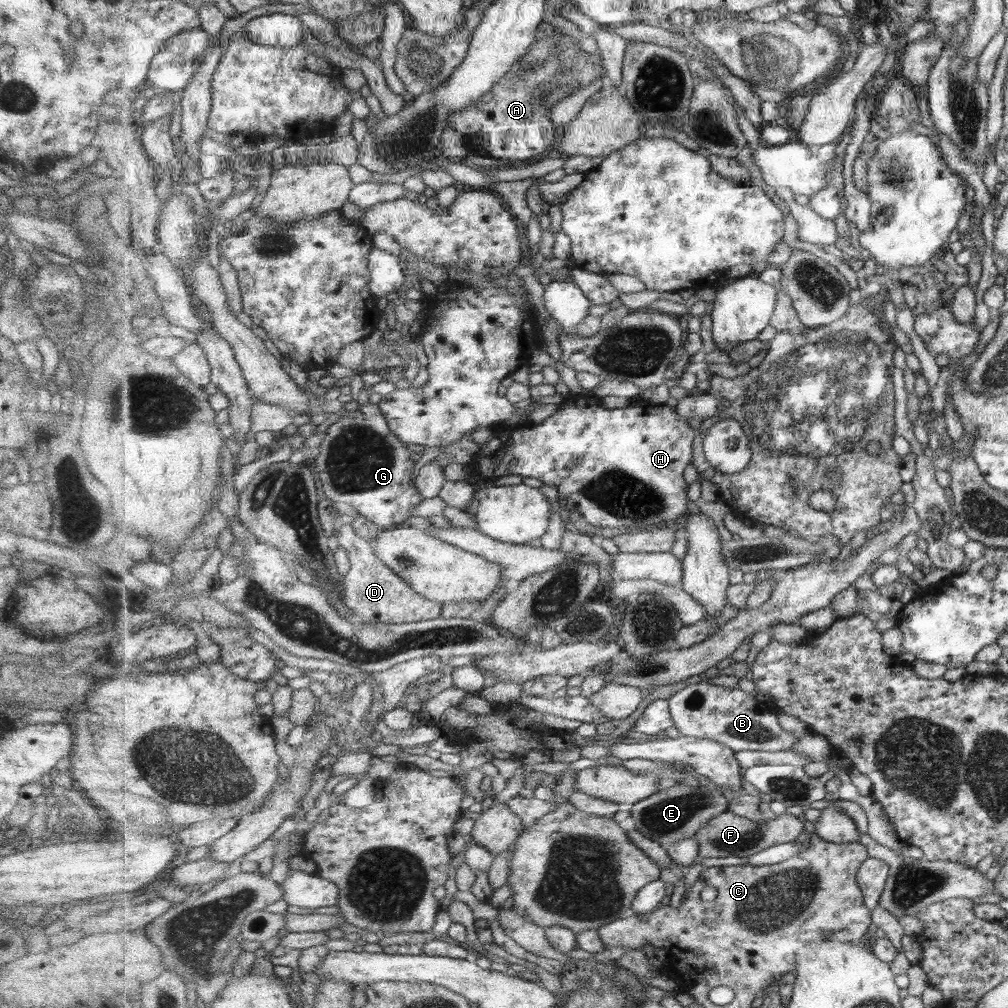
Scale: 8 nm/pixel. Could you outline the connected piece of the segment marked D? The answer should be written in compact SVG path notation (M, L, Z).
M340 524L336 536L339 546L349 550L352 565L340 586L343 602L353 614L358 615L361 621L404 624L433 620L441 616L443 603L421 595L403 578L391 571L389 566L375 554L372 542L361 537L352 524Z

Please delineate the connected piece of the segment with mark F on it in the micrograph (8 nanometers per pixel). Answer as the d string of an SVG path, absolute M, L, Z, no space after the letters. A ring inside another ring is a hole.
M727 810L723 814L719 814L719 816L707 820L707 824L700 831L697 831L694 837L700 842L701 857L725 858L725 856L741 856L741 858L748 858L766 848L777 846L777 844L794 842L801 836L803 831L805 831L803 820L789 813L757 823Z

